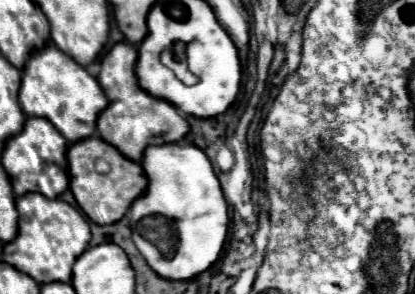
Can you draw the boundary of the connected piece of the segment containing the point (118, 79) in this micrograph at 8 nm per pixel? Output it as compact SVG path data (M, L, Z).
M117 43L103 57L99 85L103 87L109 99L109 107L99 115L97 131L101 133L103 141L119 149L127 159L139 163L143 159L145 147L181 141L189 133L189 123L169 101L155 99L147 91L139 89L135 77L135 63L137 63L137 49L129 43Z

